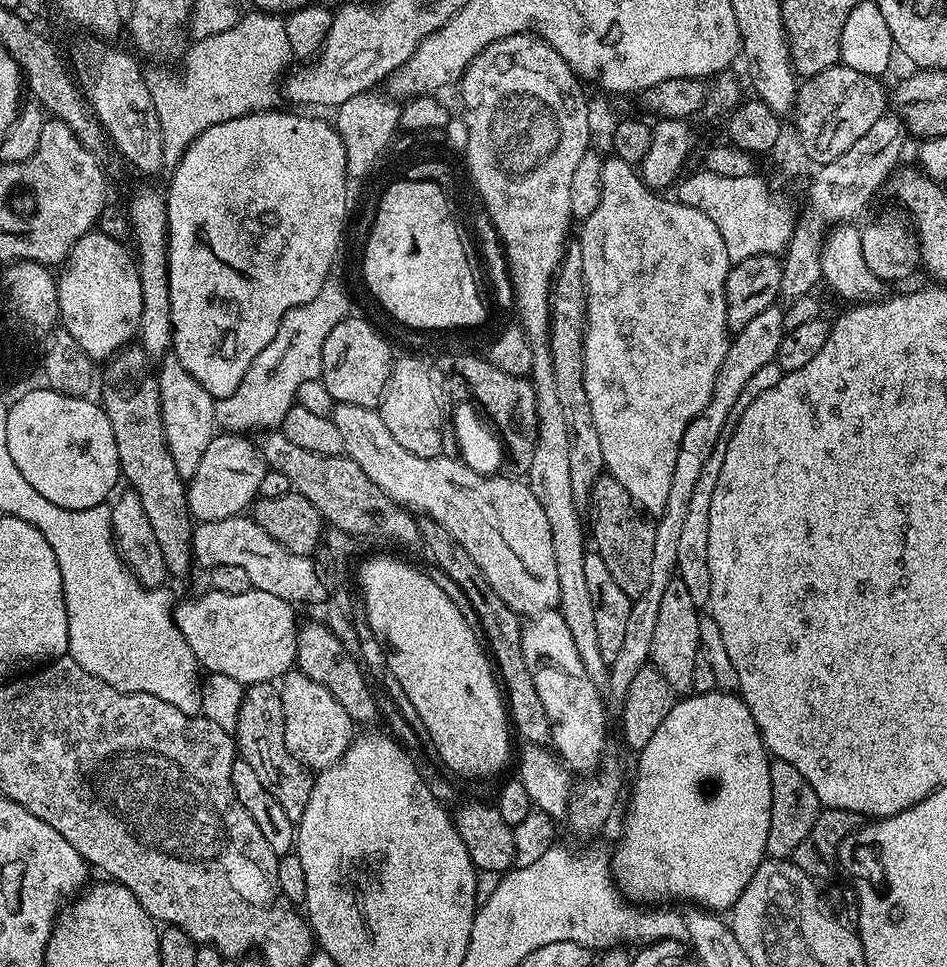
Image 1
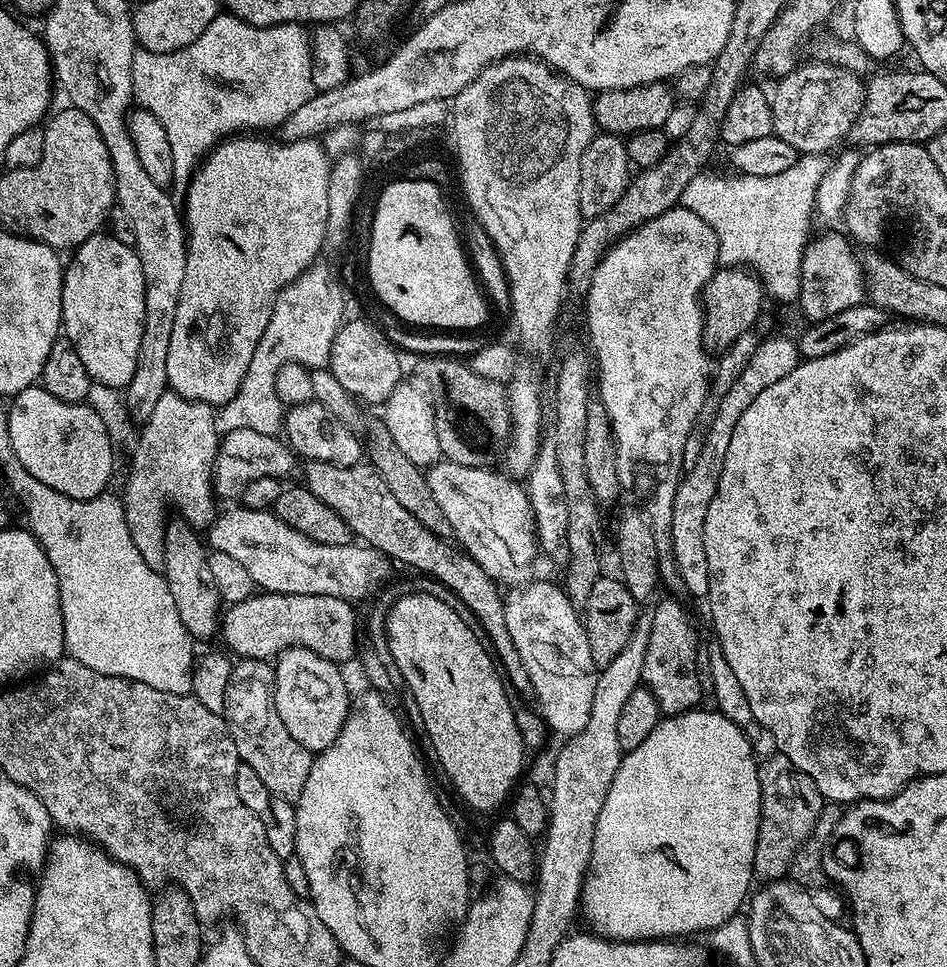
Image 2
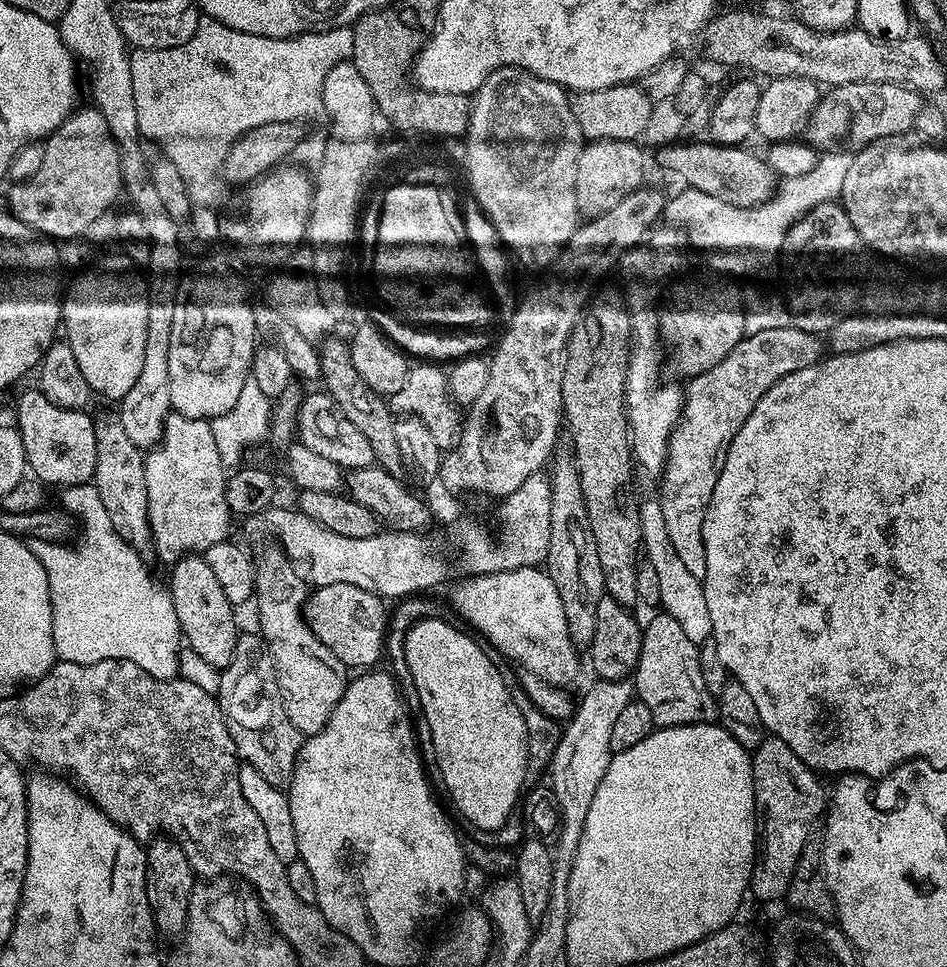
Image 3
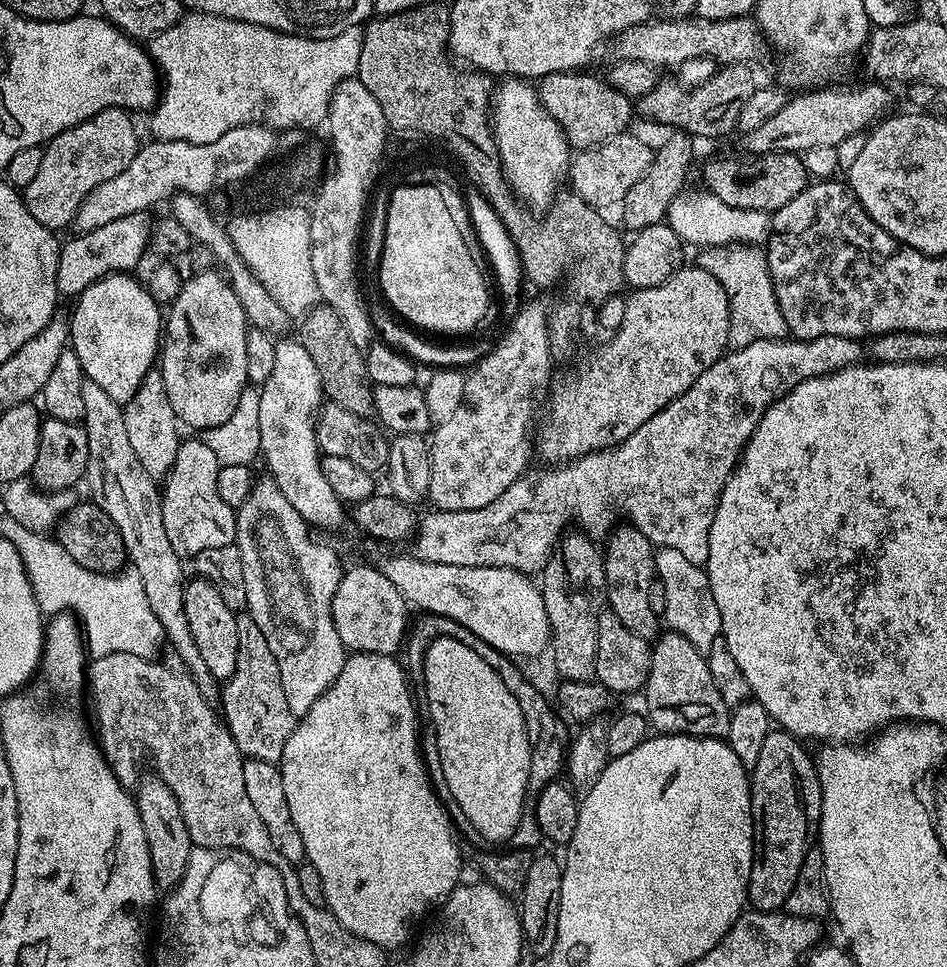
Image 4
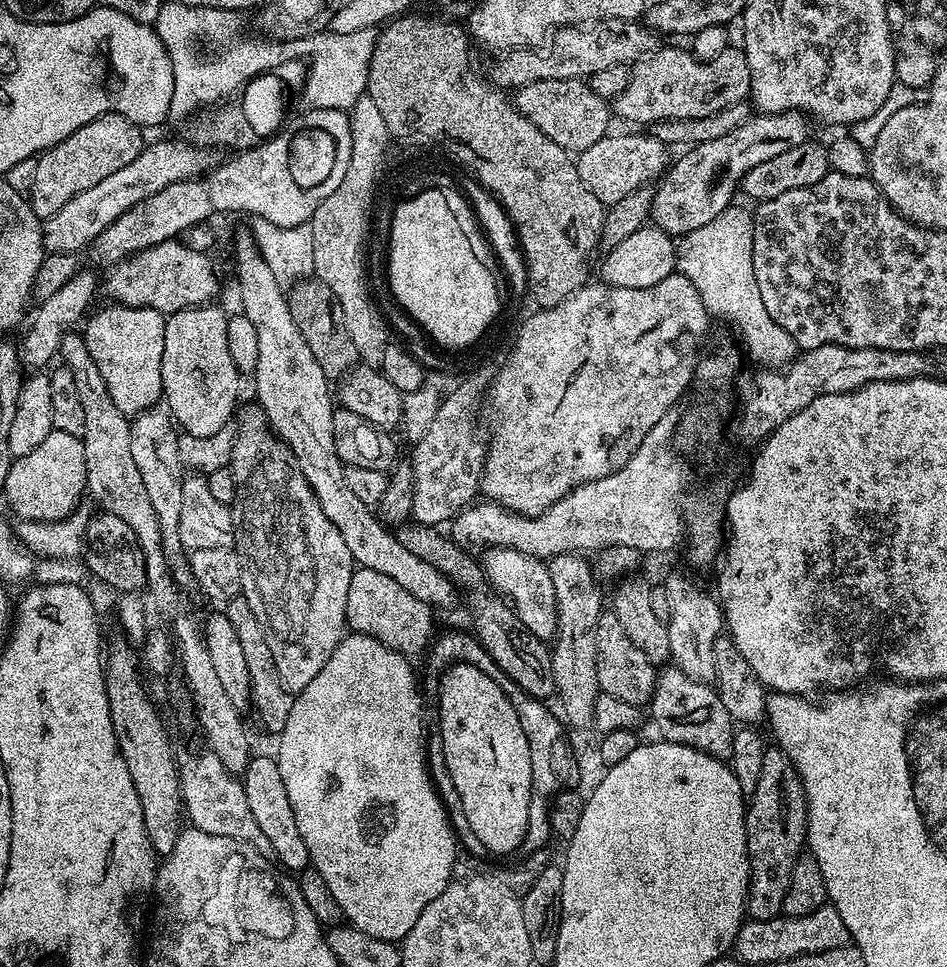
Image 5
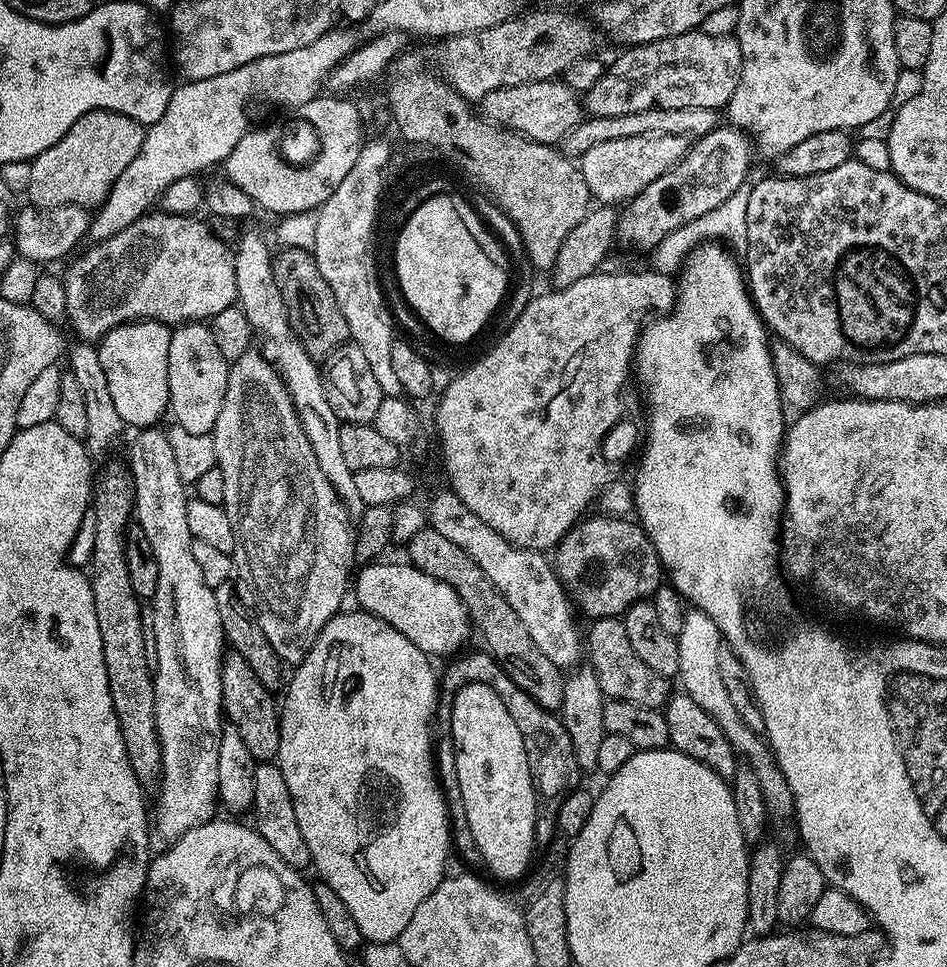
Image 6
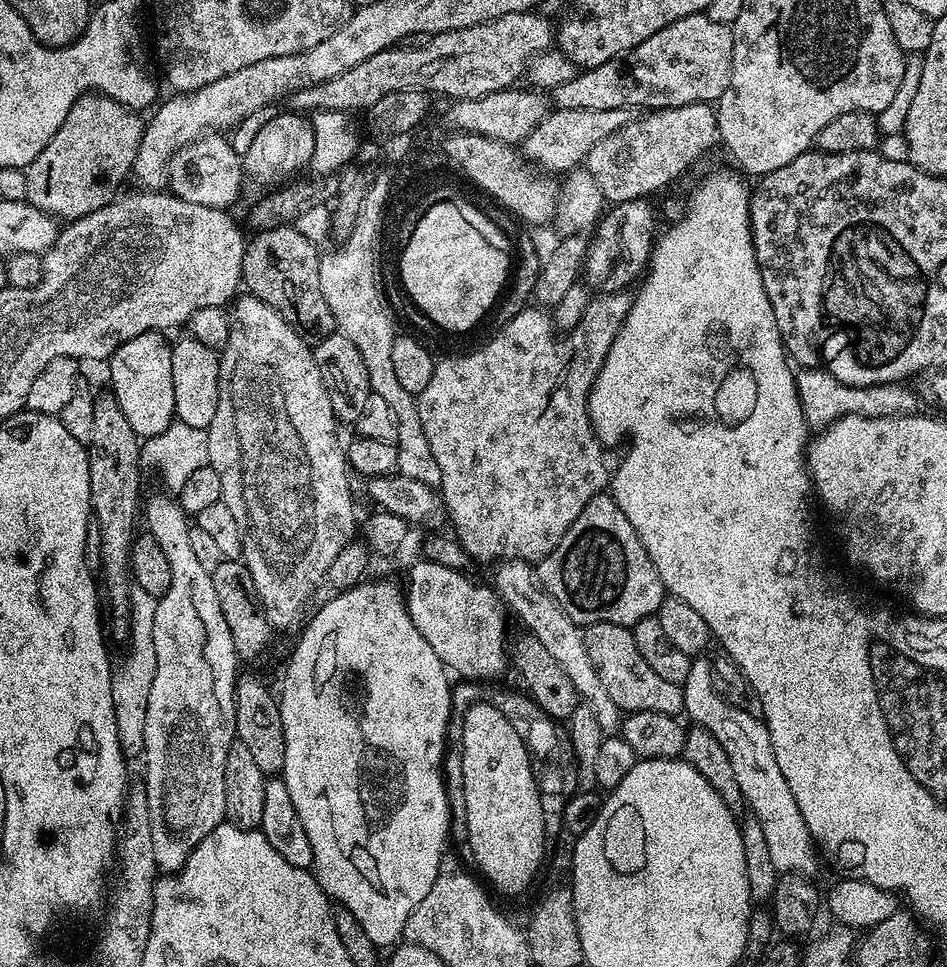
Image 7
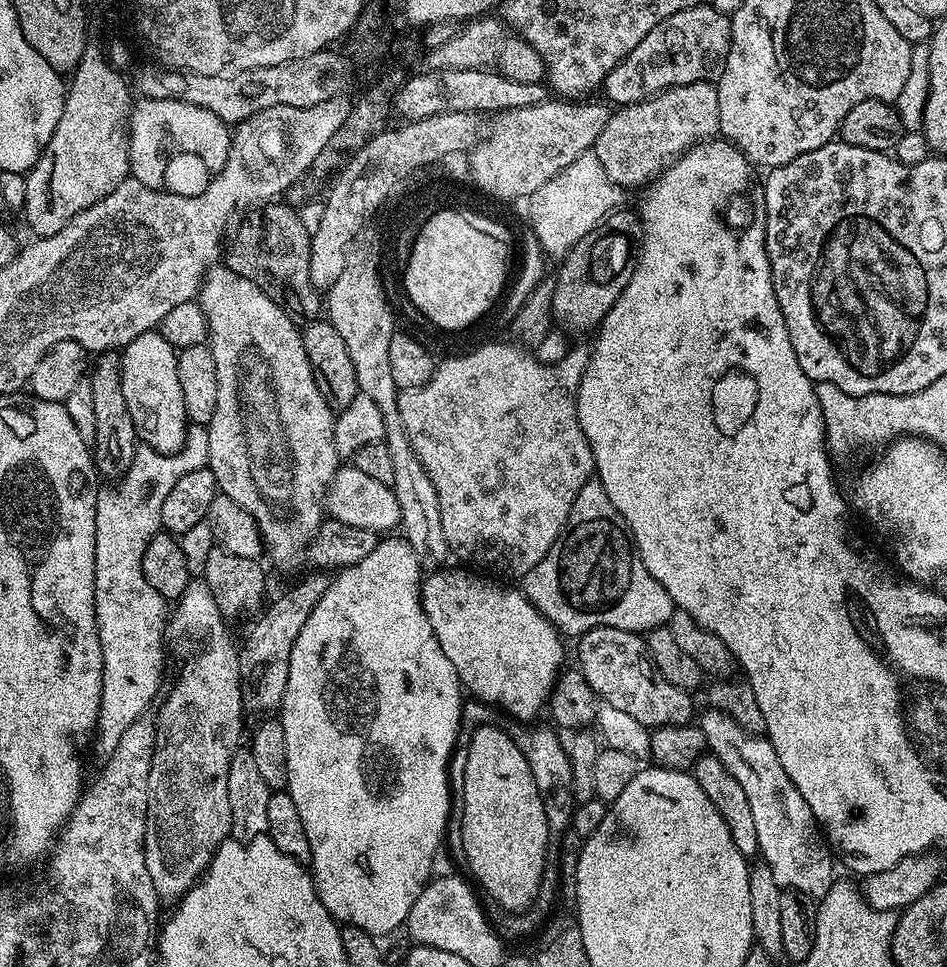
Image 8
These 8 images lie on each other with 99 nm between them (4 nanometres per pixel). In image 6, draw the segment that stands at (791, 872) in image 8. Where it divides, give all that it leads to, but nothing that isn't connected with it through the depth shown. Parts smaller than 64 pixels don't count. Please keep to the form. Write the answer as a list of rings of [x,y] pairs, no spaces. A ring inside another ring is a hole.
[[[689,607],[682,618],[682,628],[675,638],[678,646],[679,687],[687,692],[690,698],[694,698],[694,702],[698,702],[698,706],[702,706],[702,710],[706,710],[706,714],[710,714],[710,718],[718,722],[718,726],[722,726],[722,734],[726,734],[737,757],[743,758],[754,770],[754,774],[758,774],[758,786],[762,786],[762,798],[766,802],[769,813],[773,817],[791,817],[794,805],[790,786],[782,770],[776,765],[776,760],[772,757],[772,749],[768,747],[761,733],[750,730],[750,726],[742,722],[738,710],[734,710],[734,702],[730,702],[730,693],[722,682],[718,667],[718,646],[722,643],[722,637],[718,626],[714,626],[710,614]]]

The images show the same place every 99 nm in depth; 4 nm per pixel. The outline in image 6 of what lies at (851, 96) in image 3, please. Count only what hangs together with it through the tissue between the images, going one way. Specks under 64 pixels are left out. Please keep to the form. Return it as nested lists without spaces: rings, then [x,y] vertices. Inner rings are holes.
[[[717,126],[712,132],[699,137],[678,163],[666,170],[666,174],[654,178],[642,194],[623,207],[616,227],[617,241],[632,248],[653,250],[666,234],[694,222],[726,202],[726,198],[749,179],[748,167],[752,164],[752,156],[753,141],[748,133],[738,128]]]

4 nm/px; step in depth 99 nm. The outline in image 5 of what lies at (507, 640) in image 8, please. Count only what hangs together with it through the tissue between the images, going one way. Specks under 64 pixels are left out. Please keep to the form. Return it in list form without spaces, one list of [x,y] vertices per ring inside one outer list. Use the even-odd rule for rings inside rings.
[[[357,567],[350,578],[350,594],[346,594],[346,624],[352,632],[361,632],[364,636],[372,636],[378,642],[382,642],[387,648],[393,648],[395,652],[409,658],[423,653],[431,645],[434,639],[432,632],[433,605],[422,602],[422,598],[414,598],[410,590],[404,590],[394,582],[394,578],[388,578],[386,574],[378,574],[378,570]]]

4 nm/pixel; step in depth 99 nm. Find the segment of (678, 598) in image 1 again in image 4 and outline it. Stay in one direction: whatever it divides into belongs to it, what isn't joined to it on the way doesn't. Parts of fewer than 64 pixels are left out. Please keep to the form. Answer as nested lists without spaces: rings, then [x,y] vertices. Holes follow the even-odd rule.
[[[671,630],[657,636],[651,650],[650,670],[642,689],[649,725],[657,733],[670,736],[727,737],[732,713],[722,702],[714,678],[710,678],[705,653],[699,652],[682,633]]]

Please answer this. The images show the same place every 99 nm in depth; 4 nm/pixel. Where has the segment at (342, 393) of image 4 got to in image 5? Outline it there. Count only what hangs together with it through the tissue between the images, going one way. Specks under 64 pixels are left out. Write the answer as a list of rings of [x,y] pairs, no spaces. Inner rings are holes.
[[[309,278],[297,280],[287,289],[286,295],[290,315],[294,317],[298,330],[302,330],[302,338],[306,338],[306,346],[310,346],[314,358],[318,358],[318,366],[322,366],[322,374],[326,374],[329,381],[336,382],[349,370],[357,367],[356,347],[354,342],[350,342],[350,330],[346,330],[342,318],[342,306],[334,290],[330,290],[326,282]]]

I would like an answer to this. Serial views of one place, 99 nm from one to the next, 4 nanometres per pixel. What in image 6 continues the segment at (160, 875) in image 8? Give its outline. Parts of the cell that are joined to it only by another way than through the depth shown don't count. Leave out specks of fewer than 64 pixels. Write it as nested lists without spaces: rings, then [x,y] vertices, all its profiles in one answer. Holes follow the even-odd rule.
[[[160,426],[139,429],[133,436],[136,437],[133,438],[132,449],[128,452],[129,465],[127,464],[127,467],[130,469],[132,478],[134,520],[142,530],[142,534],[146,534],[146,538],[154,550],[154,559],[158,562],[158,590],[150,597],[150,604],[152,604],[152,616],[150,612],[150,648],[154,653],[154,675],[152,677],[152,685],[154,686],[154,722],[158,730],[158,742],[162,746],[162,770],[158,781],[160,797],[156,800],[156,808],[154,804],[154,828],[155,831],[157,828],[165,836],[165,841],[171,842],[182,834],[186,834],[188,830],[194,830],[194,826],[202,826],[207,820],[213,819],[215,812],[212,811],[218,808],[218,746],[222,735],[220,723],[223,725],[226,720],[224,707],[222,706],[222,670],[220,667],[224,661],[226,641],[222,630],[222,618],[218,618],[216,593],[210,586],[206,586],[206,581],[202,579],[202,569],[200,569],[198,561],[194,558],[193,539],[190,534],[190,526],[186,523],[186,510],[188,509],[190,496],[189,493],[184,493],[187,492],[186,486],[182,482],[182,474],[178,474],[178,458],[174,458],[174,446],[170,446],[168,433]]]

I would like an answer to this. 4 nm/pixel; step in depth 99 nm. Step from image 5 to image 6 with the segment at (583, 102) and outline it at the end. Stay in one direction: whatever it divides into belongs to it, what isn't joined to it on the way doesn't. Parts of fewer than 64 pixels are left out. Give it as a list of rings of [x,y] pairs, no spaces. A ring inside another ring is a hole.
[[[563,79],[539,80],[538,82],[526,82],[522,86],[502,86],[498,90],[490,90],[483,100],[479,101],[479,111],[485,120],[494,124],[501,124],[511,132],[523,132],[534,142],[539,144],[559,145],[582,121],[582,100],[578,93],[572,89]]]

